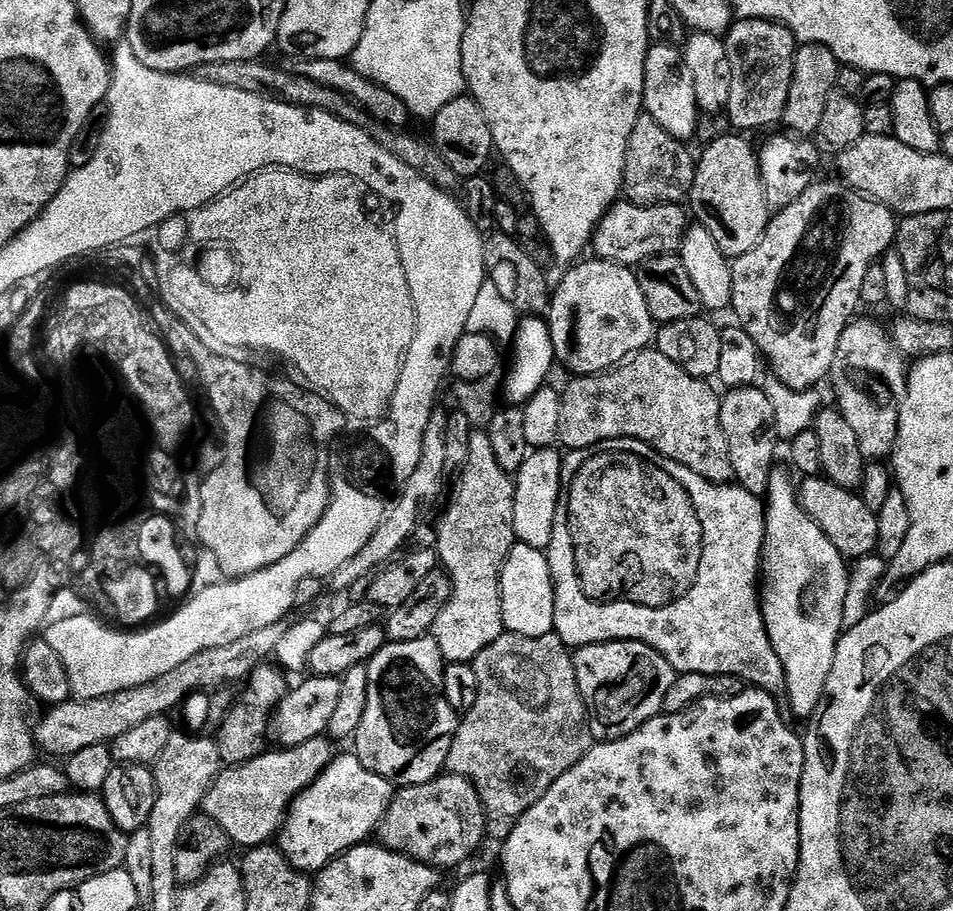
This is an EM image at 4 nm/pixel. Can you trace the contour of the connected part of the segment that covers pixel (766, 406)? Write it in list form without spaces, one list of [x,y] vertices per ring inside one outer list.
[[[763,387],[727,389],[720,401],[720,421],[726,434],[733,477],[741,488],[750,490],[750,494],[761,498],[767,497],[770,474],[778,464],[776,460],[778,437],[774,422],[774,406],[770,403],[770,398],[766,398]]]

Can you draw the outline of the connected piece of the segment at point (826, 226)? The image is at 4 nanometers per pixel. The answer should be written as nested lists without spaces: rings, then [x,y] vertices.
[[[814,182],[802,194],[802,198],[798,198],[794,202],[790,202],[790,206],[779,209],[769,219],[768,229],[764,232],[764,236],[758,242],[758,246],[754,246],[754,250],[750,250],[746,254],[735,257],[731,261],[732,277],[734,278],[734,294],[732,295],[731,311],[736,312],[739,327],[748,331],[750,338],[754,338],[754,342],[758,346],[761,357],[772,367],[771,373],[776,375],[780,381],[786,386],[790,386],[796,392],[807,392],[815,389],[815,384],[820,384],[829,379],[832,367],[834,366],[834,354],[838,350],[838,338],[842,338],[844,327],[851,324],[857,315],[856,308],[861,307],[860,291],[862,290],[862,278],[866,278],[866,270],[871,264],[877,263],[883,257],[884,253],[889,251],[896,242],[896,226],[897,217],[891,208],[887,208],[885,204],[880,204],[877,200],[870,196],[862,196],[855,192],[854,189],[848,187],[843,182],[835,182],[836,184],[820,184]]]

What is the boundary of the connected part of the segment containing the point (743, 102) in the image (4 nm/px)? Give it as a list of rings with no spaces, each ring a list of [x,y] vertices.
[[[737,19],[723,37],[730,62],[730,94],[726,117],[733,129],[752,134],[755,128],[779,125],[784,119],[786,98],[790,98],[790,82],[798,41],[779,20]]]

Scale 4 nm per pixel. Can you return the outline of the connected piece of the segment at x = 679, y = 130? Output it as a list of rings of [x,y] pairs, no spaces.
[[[656,42],[649,47],[648,57],[646,58],[646,78],[644,79],[644,112],[666,130],[674,138],[688,142],[691,136],[695,134],[696,127],[702,120],[702,113],[695,100],[694,81],[691,77],[690,70],[687,69],[687,62],[684,60],[684,53],[675,44],[667,42]]]

